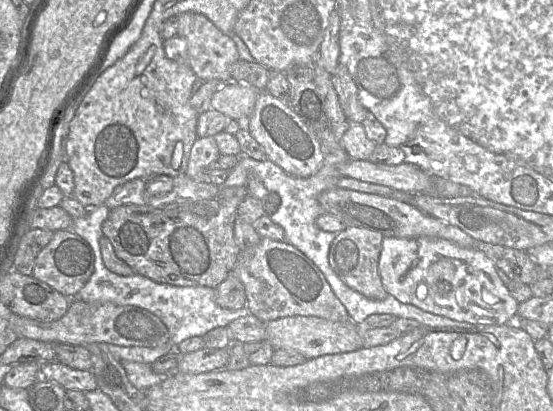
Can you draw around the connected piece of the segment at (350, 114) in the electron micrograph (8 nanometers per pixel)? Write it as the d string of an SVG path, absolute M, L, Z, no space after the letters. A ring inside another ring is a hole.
M338 64L336 73L333 75L333 86L347 120L362 124L368 110L361 105L357 86L346 67L341 64Z

